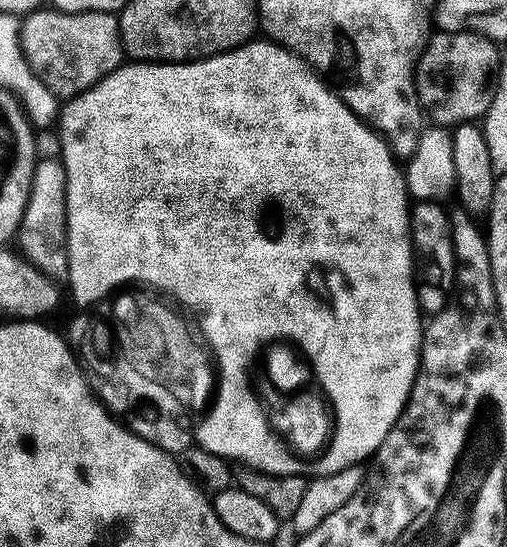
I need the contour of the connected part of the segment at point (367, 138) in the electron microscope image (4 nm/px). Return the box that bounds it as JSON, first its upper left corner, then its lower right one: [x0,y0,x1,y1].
[58,42,422,478]

